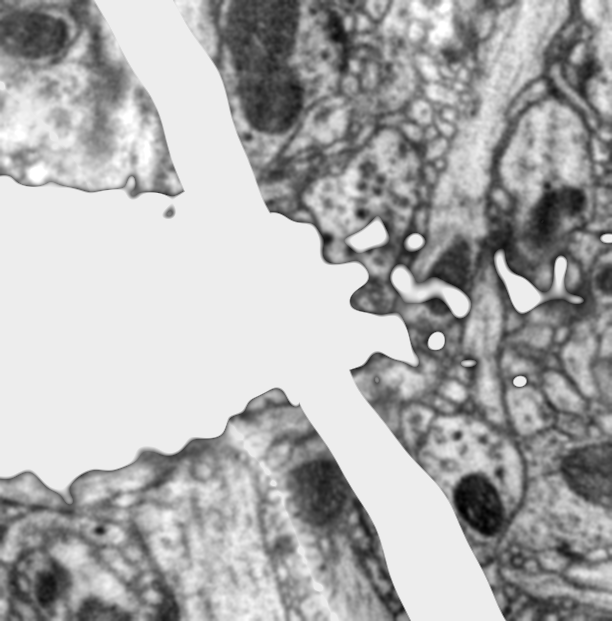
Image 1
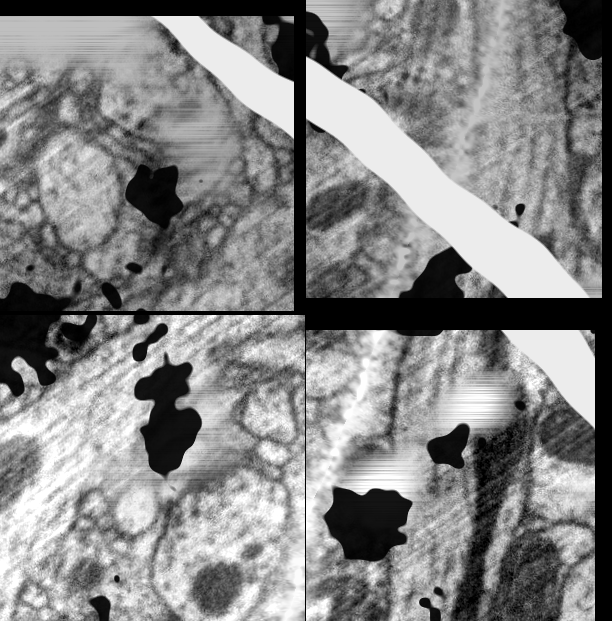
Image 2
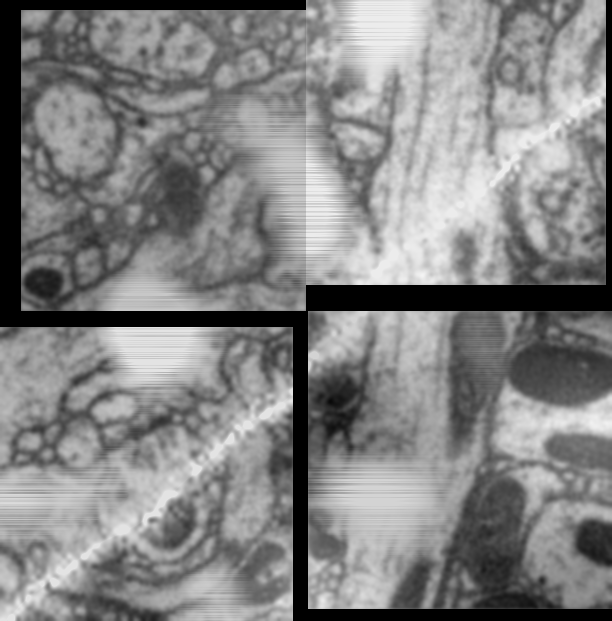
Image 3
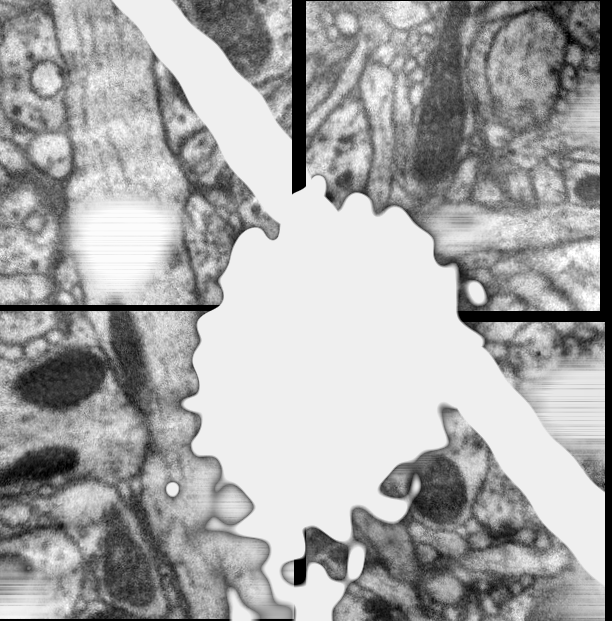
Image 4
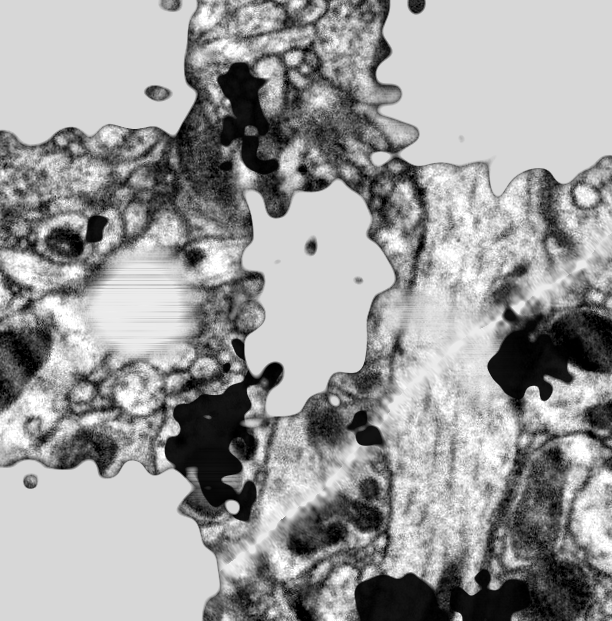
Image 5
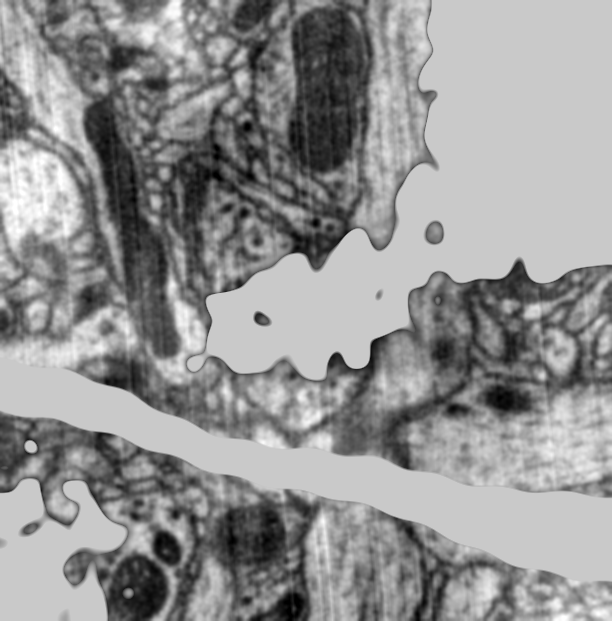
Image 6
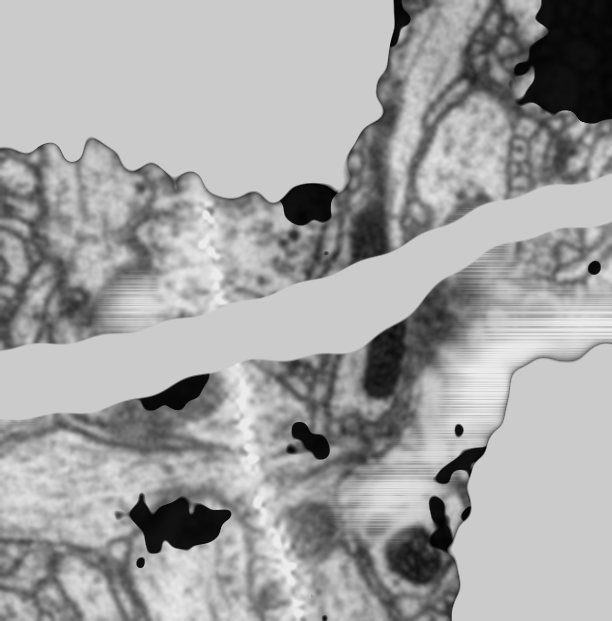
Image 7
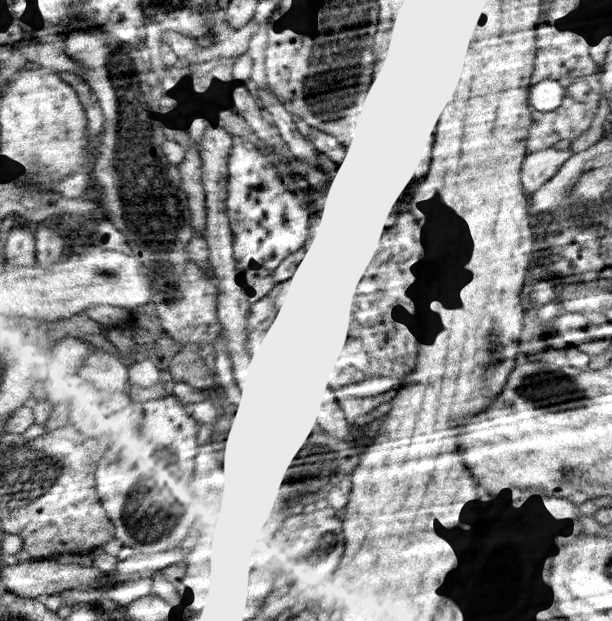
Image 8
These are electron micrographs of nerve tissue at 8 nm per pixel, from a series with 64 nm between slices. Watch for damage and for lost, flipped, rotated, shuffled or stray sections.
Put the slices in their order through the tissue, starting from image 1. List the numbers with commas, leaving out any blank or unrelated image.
1, 7, 6, 8, 4, 5, 3, 2

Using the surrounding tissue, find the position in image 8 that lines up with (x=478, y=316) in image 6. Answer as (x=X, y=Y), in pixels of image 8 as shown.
(x=521, y=303)

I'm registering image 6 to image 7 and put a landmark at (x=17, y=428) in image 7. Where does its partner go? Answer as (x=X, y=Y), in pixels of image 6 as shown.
(x=527, y=377)

